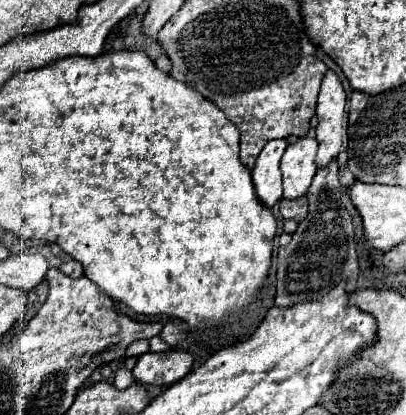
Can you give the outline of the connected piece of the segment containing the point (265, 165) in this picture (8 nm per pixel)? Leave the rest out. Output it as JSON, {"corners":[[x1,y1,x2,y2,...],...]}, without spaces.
{"corners":[[286,139,268,141,262,149,256,167,252,171,252,181,258,199,272,209,282,199,282,173,280,173,280,159,286,149]]}

